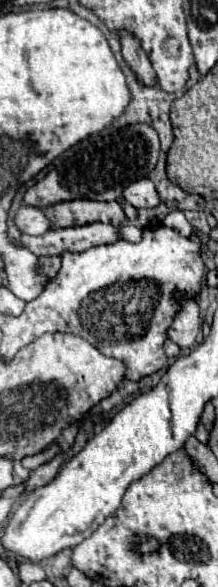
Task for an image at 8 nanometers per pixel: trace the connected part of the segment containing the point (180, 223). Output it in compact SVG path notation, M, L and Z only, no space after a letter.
M174 210L174 212L166 214L166 218L162 220L162 224L168 226L168 228L174 228L184 238L190 238L190 234L192 234L192 226L190 226L190 222L184 218L184 214L180 210Z

